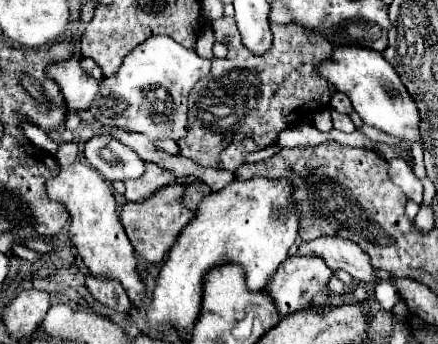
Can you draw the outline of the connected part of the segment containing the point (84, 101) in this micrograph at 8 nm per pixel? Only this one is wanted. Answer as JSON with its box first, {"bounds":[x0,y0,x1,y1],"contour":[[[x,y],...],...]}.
{"bounds":[45,53,99,111],"contour":[[[79,53],[71,55],[69,59],[51,63],[45,69],[45,75],[59,85],[67,107],[75,111],[89,109],[91,101],[99,93],[99,83],[81,67]]]}

